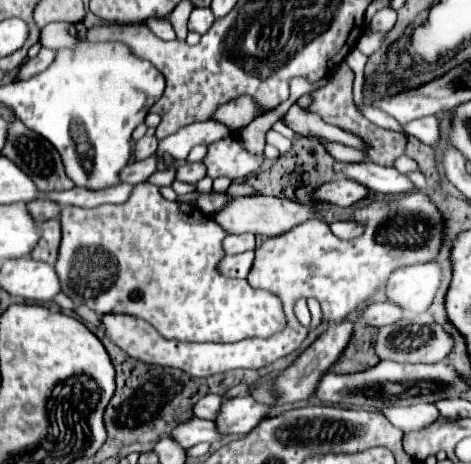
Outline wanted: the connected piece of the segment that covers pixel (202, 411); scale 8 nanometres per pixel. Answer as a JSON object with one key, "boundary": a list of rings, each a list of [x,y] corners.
{"boundary":[[[207,394],[203,396],[195,406],[193,406],[193,414],[199,418],[207,418],[207,420],[215,420],[215,414],[221,406],[221,396],[217,394]]]}

